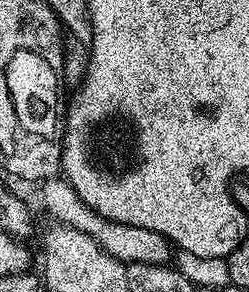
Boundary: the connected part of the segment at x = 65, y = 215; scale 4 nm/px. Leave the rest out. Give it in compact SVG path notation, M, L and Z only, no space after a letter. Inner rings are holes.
M63 177L45 179L41 187L44 188L40 191L40 199L44 202L45 209L56 218L53 220L57 224L77 227L79 231L87 231L107 255L113 255L121 263L125 265L133 263L158 265L159 263L167 264L173 258L174 247L167 236L160 231L151 231L141 227L128 227L125 223L108 222L108 220L96 214L95 211L91 211L84 204L82 197L78 197L78 193L74 193L74 189L68 184L67 179Z

